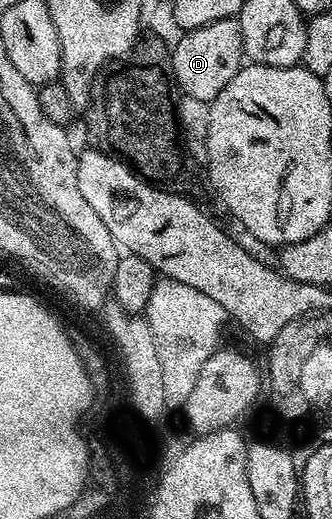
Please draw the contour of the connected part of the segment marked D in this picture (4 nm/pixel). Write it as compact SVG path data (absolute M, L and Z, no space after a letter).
M237 18L221 19L220 21L212 21L203 27L197 27L191 31L183 31L177 36L178 44L173 44L170 53L170 73L173 82L176 84L177 90L182 95L188 97L196 97L196 101L204 101L211 103L218 96L220 89L224 89L224 85L228 85L228 81L232 81L232 77L236 77L238 70L244 66L244 52L242 50L242 34L240 33L240 25Z

